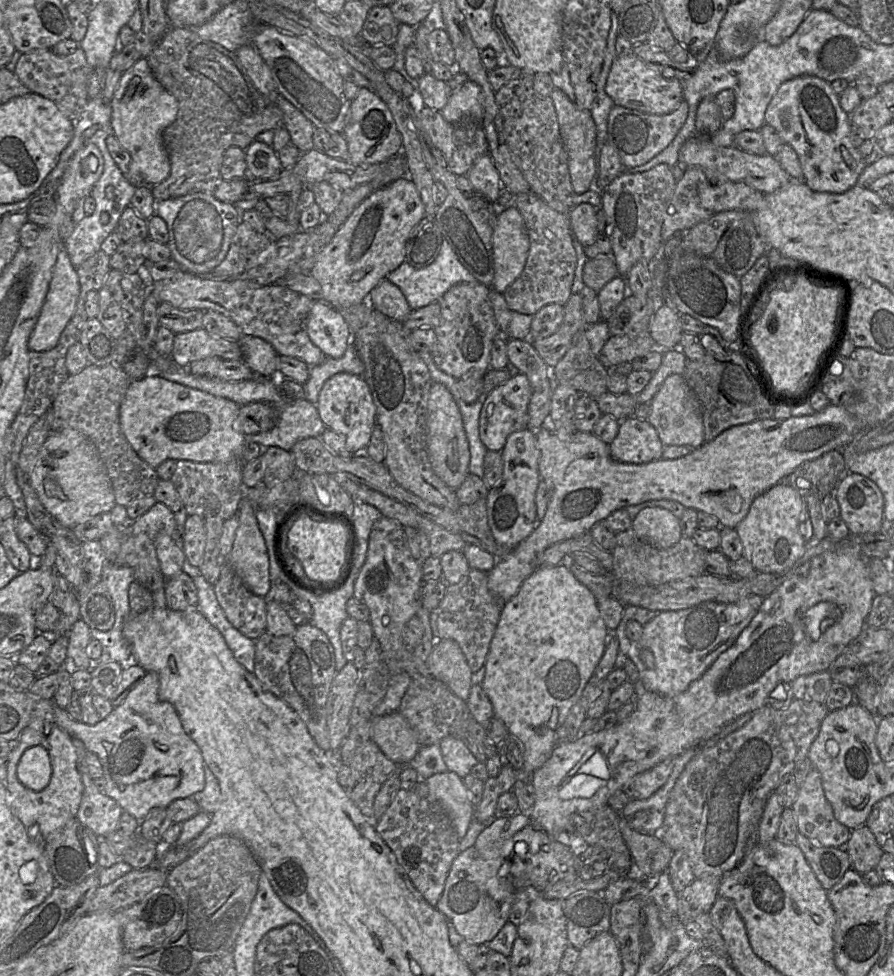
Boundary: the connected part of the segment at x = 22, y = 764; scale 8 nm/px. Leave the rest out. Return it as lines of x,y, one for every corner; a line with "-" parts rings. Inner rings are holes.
41,746
27,749
20,758
17,775
19,781
35,792
47,787
52,775
48,752

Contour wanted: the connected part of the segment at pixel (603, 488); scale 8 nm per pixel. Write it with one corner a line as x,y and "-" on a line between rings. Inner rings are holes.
829,404
821,411
816,411
813,415
805,415
805,416
791,416
787,419
763,419
757,420
751,423
740,424
733,427
730,427
723,431
720,435
718,435
714,440
710,442
705,442
702,446
694,449
693,452
689,453
686,456
676,458
676,459
658,459
653,460
647,463
641,464
633,464
633,463
623,463
620,461
616,461
613,459
609,452
609,445
598,437
596,437
592,432
583,432
576,430
572,435
570,440
561,440
553,433
546,428
541,427
537,429
535,432
536,441
538,448
540,450
538,471
540,478
546,483
549,489
549,501
547,505
547,510
545,516
542,520
540,520
539,524
534,528
531,534
513,547
505,557
498,559
496,565
492,570
487,573
488,578
488,588
489,590
502,602
505,603
509,600
509,598
517,591
520,584
533,573
533,571
537,568
538,555
544,551
549,546
561,542
566,539
573,538
575,536
581,535
585,532
588,532
590,528
596,524
597,522
603,521
609,514
613,511
625,508
630,505
639,504
649,500
674,500
686,508
692,508
697,511
703,511
705,513
716,516
720,521
721,527
729,527
735,529
737,525
745,518
748,514
750,506
753,500
760,494
764,493
774,485
784,482
787,477
795,471
800,465
803,463
813,460
815,458
820,457
824,453
835,450
842,449
843,447
852,443
861,433
865,430
860,430
860,424
857,420
848,413
843,407

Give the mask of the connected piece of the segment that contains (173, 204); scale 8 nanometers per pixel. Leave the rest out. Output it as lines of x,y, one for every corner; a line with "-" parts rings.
204,192
156,202
155,214
167,225
167,247
171,259
195,275
209,275
226,257
239,224
239,213
233,204
222,202

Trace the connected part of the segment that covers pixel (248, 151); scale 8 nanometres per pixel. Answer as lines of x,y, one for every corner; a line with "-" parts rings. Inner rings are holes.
254,139
244,151
248,176
269,177
282,169
276,152
260,141

